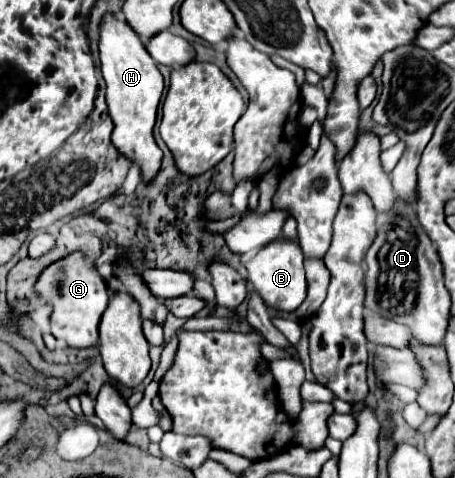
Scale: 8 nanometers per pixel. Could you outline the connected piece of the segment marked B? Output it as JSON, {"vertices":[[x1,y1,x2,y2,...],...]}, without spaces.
{"vertices":[[277,239,263,249,257,251,257,255,245,263,249,281,253,283,253,289,257,295,265,301,267,307,273,307,275,311,291,313,297,311,303,299,307,297,307,279,305,279,305,269,303,269,303,253,299,243,295,241,285,241]]}

